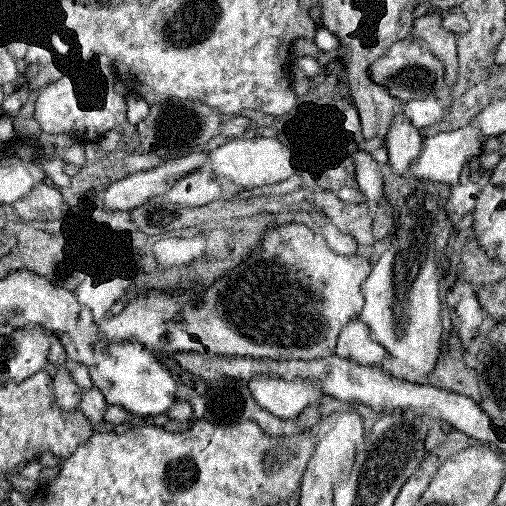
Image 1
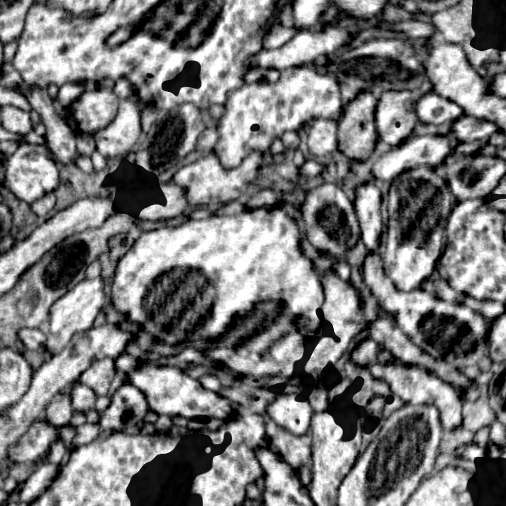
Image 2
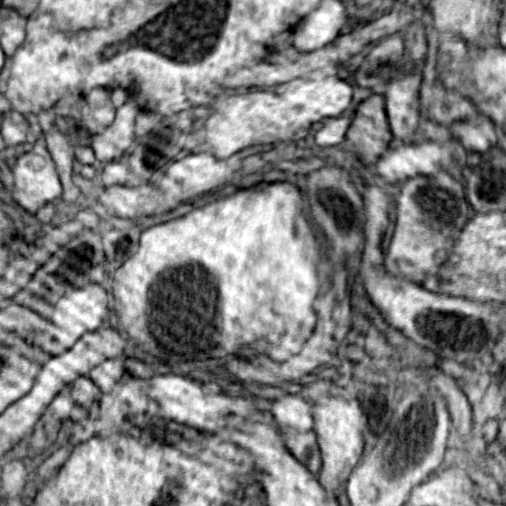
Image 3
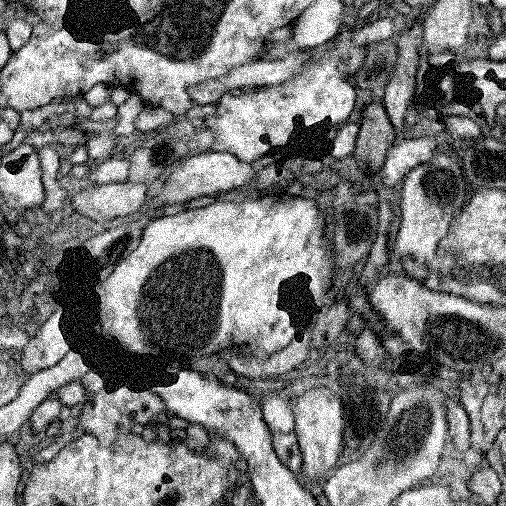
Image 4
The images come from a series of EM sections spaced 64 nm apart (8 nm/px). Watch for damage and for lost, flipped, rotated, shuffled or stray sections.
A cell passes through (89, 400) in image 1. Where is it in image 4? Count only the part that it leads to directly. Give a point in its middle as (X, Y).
(71, 395)

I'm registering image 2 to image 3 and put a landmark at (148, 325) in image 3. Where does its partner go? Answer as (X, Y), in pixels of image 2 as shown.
(139, 319)

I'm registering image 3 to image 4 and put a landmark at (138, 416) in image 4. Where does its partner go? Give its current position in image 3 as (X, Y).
(138, 419)

